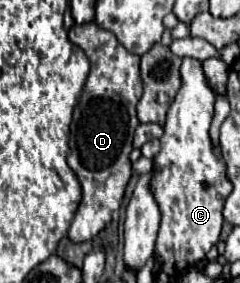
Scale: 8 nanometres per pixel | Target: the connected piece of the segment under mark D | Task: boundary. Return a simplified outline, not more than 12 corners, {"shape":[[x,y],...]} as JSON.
{"shape":[[73,25],[89,77],[67,163],[83,189],[69,229],[93,239],[131,177],[139,55]]}

